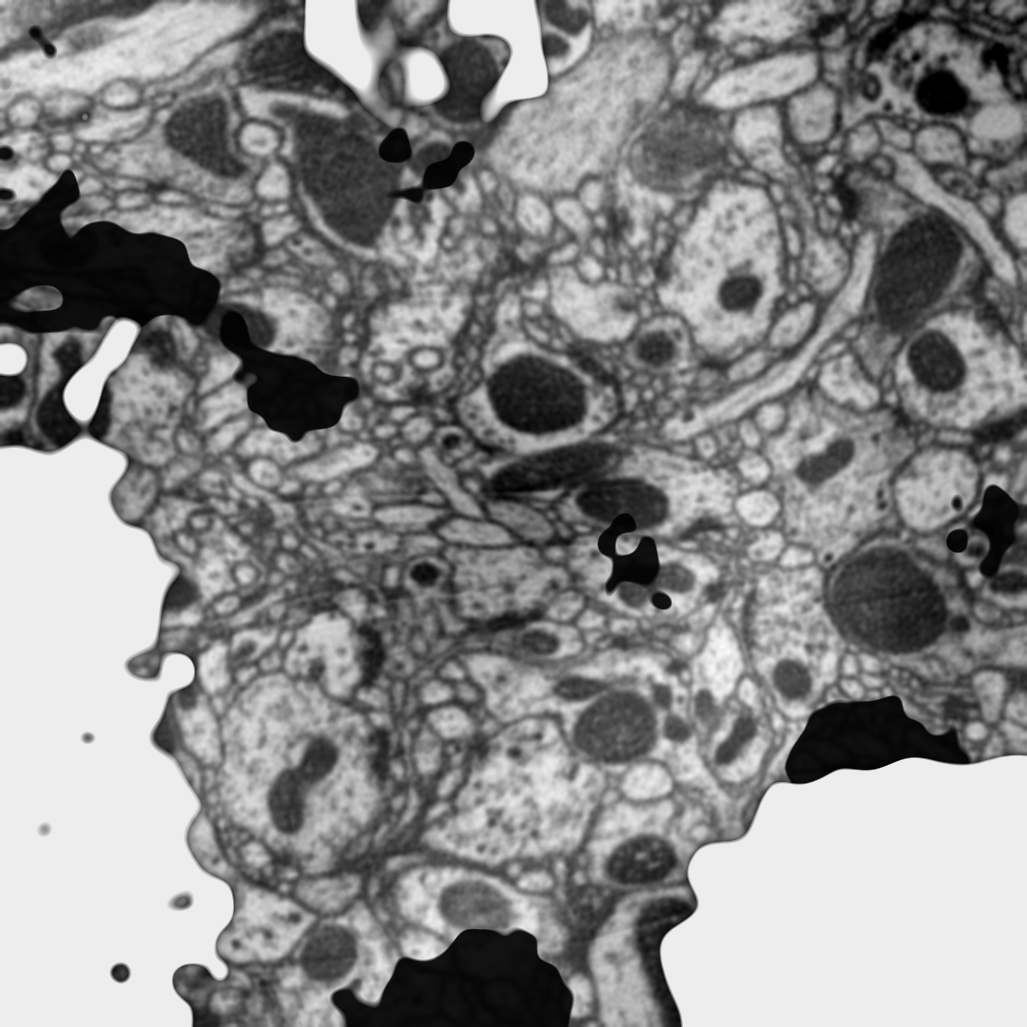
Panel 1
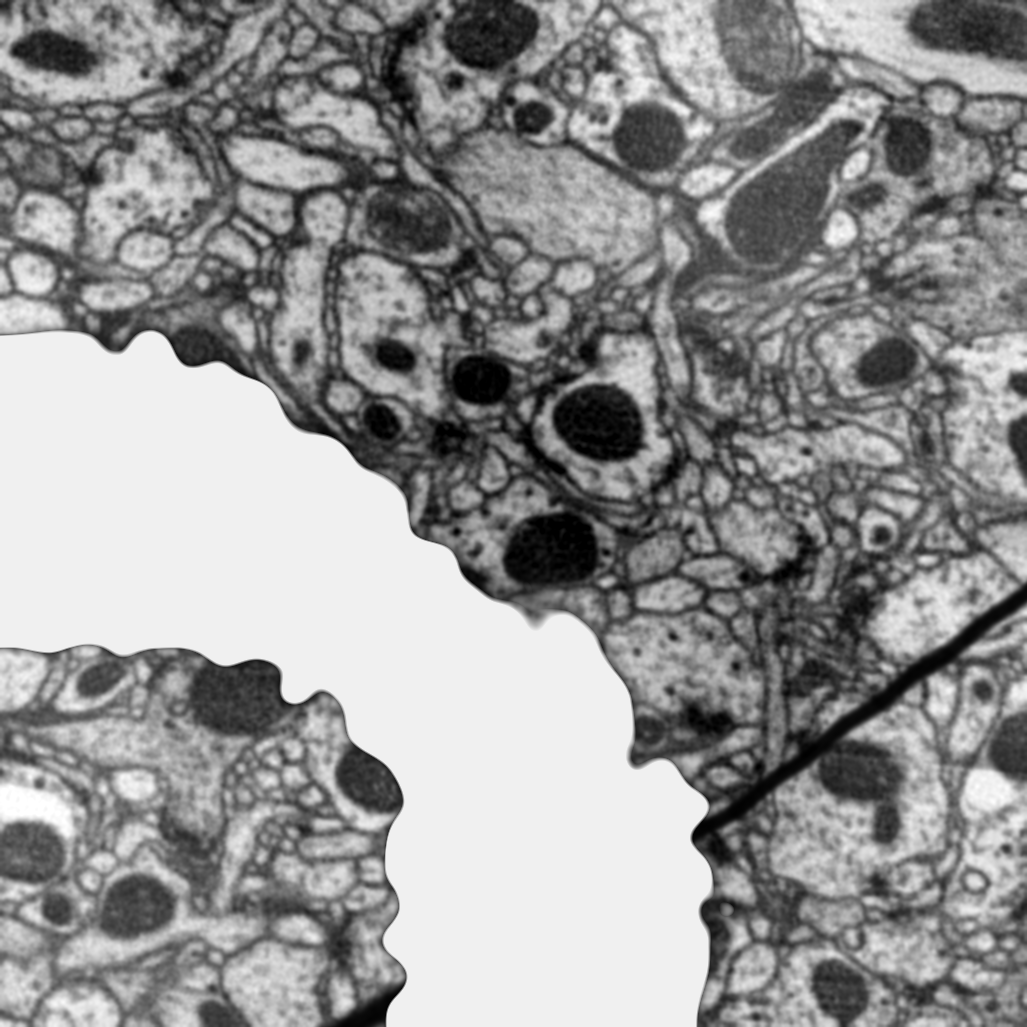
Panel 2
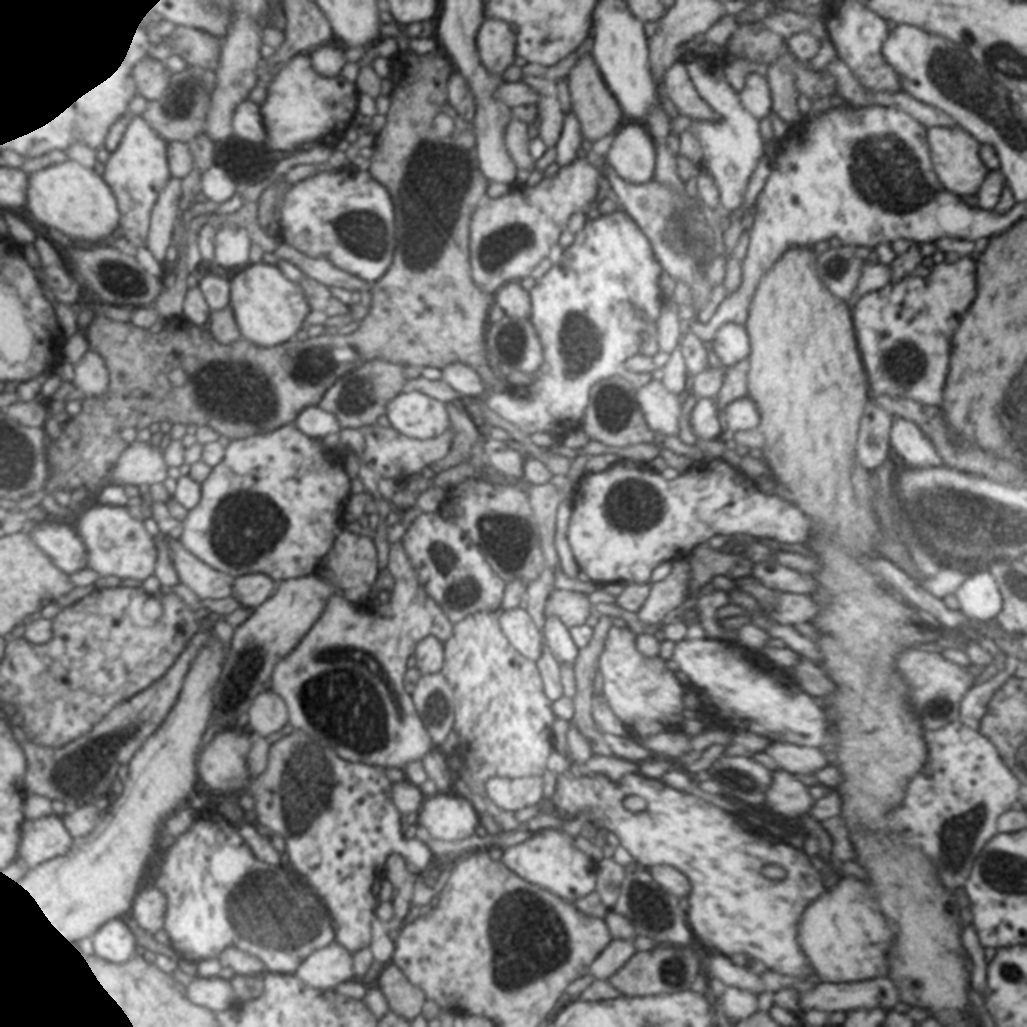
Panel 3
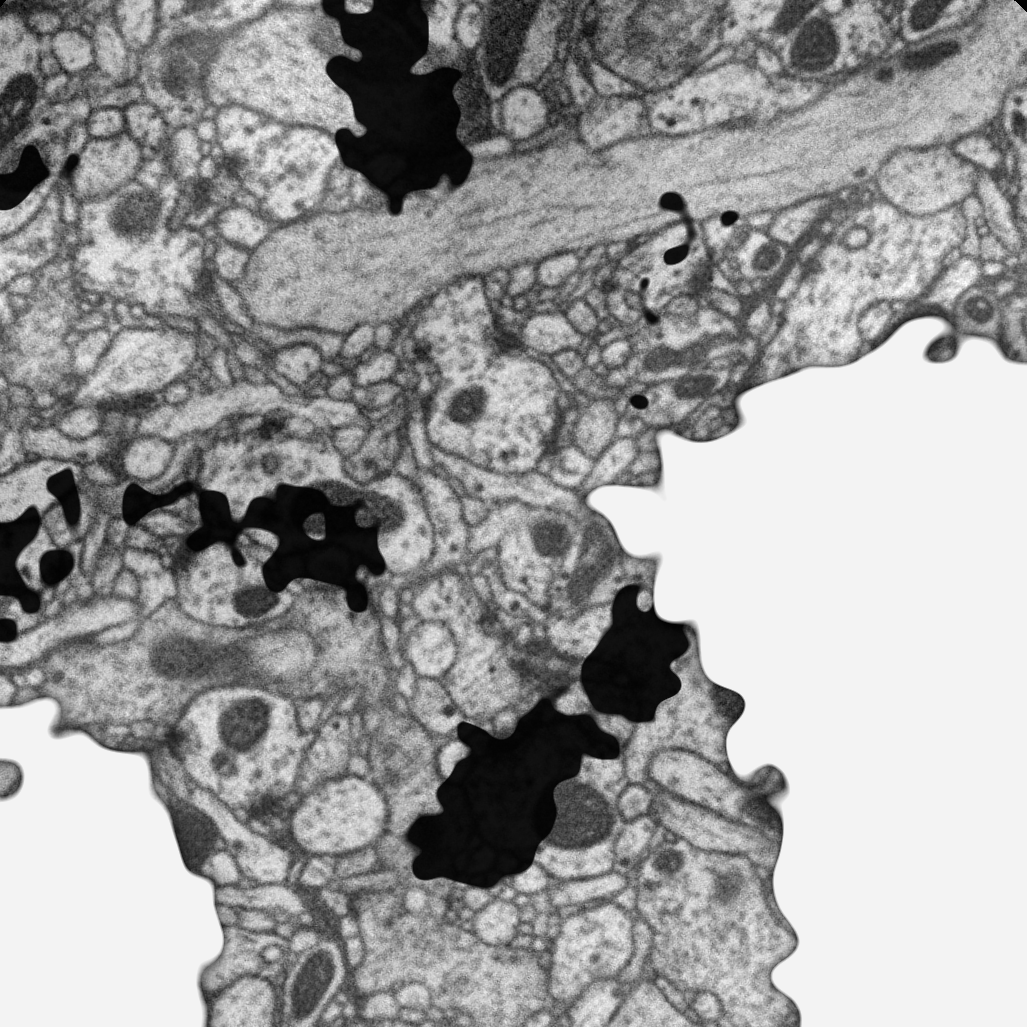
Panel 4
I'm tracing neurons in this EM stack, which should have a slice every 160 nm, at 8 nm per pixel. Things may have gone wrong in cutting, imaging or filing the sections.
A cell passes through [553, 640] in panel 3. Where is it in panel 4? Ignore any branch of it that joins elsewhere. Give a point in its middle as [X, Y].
[620, 455]

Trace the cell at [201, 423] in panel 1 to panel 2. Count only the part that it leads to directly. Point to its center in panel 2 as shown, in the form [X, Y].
[781, 457]

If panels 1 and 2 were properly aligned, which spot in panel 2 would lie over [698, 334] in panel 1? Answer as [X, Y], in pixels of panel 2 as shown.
[438, 375]

